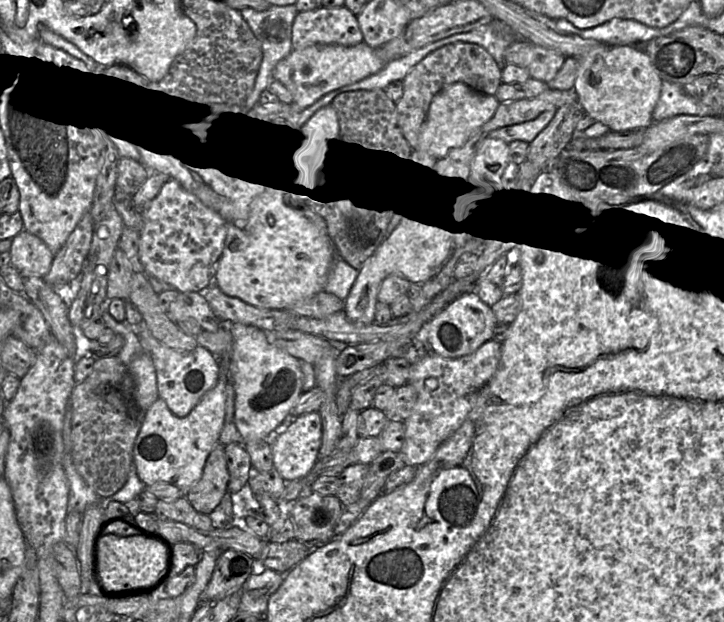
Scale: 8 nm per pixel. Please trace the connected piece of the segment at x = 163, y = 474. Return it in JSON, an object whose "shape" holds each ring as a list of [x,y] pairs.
{"shape":[[[218,358],[220,373],[216,385],[185,417],[173,414],[159,397],[144,414],[134,444],[134,463],[139,478],[146,486],[168,483],[187,492],[202,477],[205,463],[219,443],[224,426],[229,358]]]}

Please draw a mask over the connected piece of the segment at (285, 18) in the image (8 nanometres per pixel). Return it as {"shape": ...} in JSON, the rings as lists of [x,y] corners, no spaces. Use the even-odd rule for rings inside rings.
{"shape":[[[295,4],[271,6],[266,11],[256,11],[251,8],[241,11],[242,17],[250,26],[263,51],[263,60],[250,96],[250,107],[256,106],[261,94],[274,81],[273,72],[276,65],[293,51],[292,26],[298,13]]]}

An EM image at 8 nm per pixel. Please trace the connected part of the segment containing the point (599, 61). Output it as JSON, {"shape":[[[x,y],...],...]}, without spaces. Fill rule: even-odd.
{"shape":[[[601,45],[578,58],[572,90],[585,115],[607,126],[611,132],[622,133],[644,130],[652,123],[662,82],[648,54],[640,46]]]}

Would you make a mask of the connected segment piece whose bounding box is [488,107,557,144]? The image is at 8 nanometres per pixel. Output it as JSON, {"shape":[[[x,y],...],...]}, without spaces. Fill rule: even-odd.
{"shape":[[[552,107],[533,120],[496,129],[488,135],[488,138],[502,140],[506,144],[513,141],[523,141],[530,144],[550,123],[556,110],[556,107]]]}

